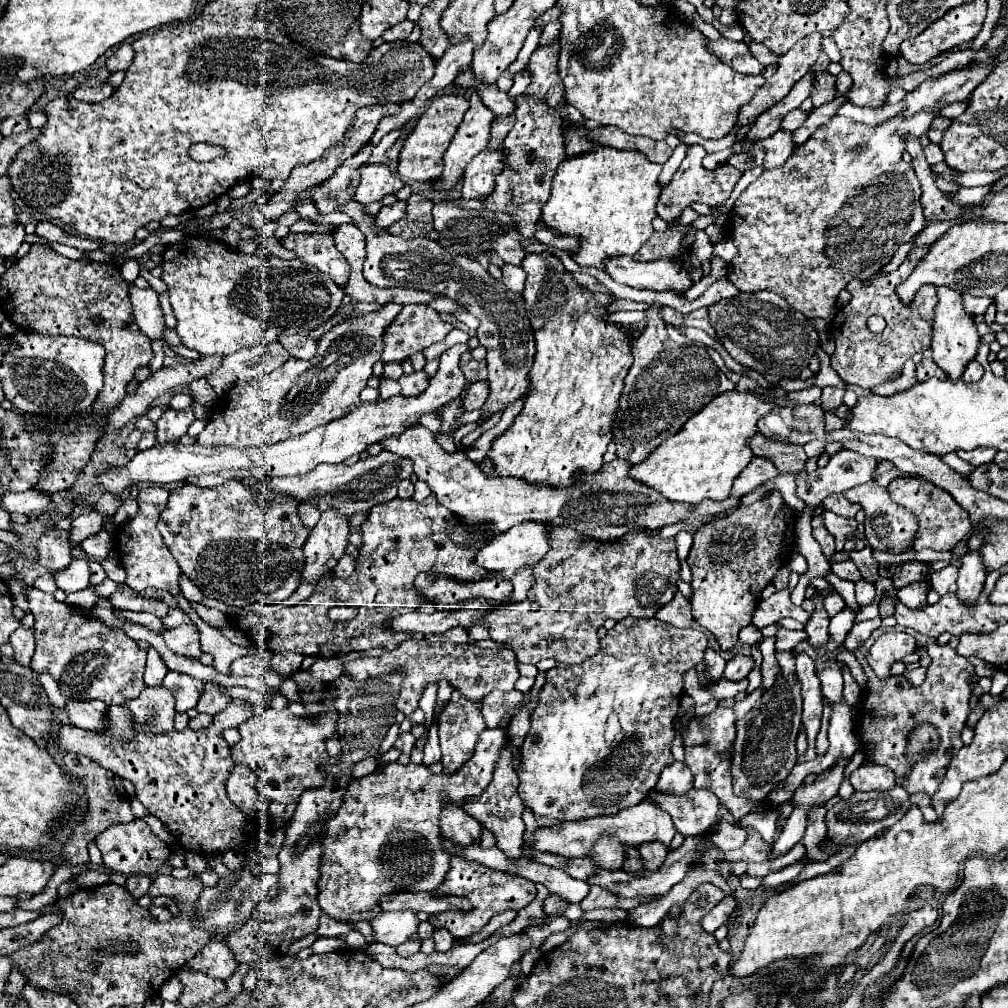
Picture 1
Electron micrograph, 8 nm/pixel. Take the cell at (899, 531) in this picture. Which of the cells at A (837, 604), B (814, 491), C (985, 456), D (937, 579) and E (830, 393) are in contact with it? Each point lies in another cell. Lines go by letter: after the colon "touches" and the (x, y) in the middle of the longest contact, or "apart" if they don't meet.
A: apart
B: touches (858, 484)
C: apart
D: apart
E: apart

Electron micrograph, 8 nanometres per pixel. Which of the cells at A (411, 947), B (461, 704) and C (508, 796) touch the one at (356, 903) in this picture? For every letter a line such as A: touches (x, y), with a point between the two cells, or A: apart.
A: apart
B: touches (470, 758)
C: touches (490, 780)

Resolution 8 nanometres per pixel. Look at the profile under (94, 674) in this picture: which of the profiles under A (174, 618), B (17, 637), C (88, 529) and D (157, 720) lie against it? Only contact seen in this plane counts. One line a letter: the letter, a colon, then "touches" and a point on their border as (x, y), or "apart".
A: apart
B: touches (34, 646)
C: apart
D: touches (135, 697)

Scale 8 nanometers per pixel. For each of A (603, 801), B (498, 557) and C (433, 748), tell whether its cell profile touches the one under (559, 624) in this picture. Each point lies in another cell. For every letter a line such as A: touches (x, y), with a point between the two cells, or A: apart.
A: touches (583, 661)
B: touches (549, 547)
C: apart

